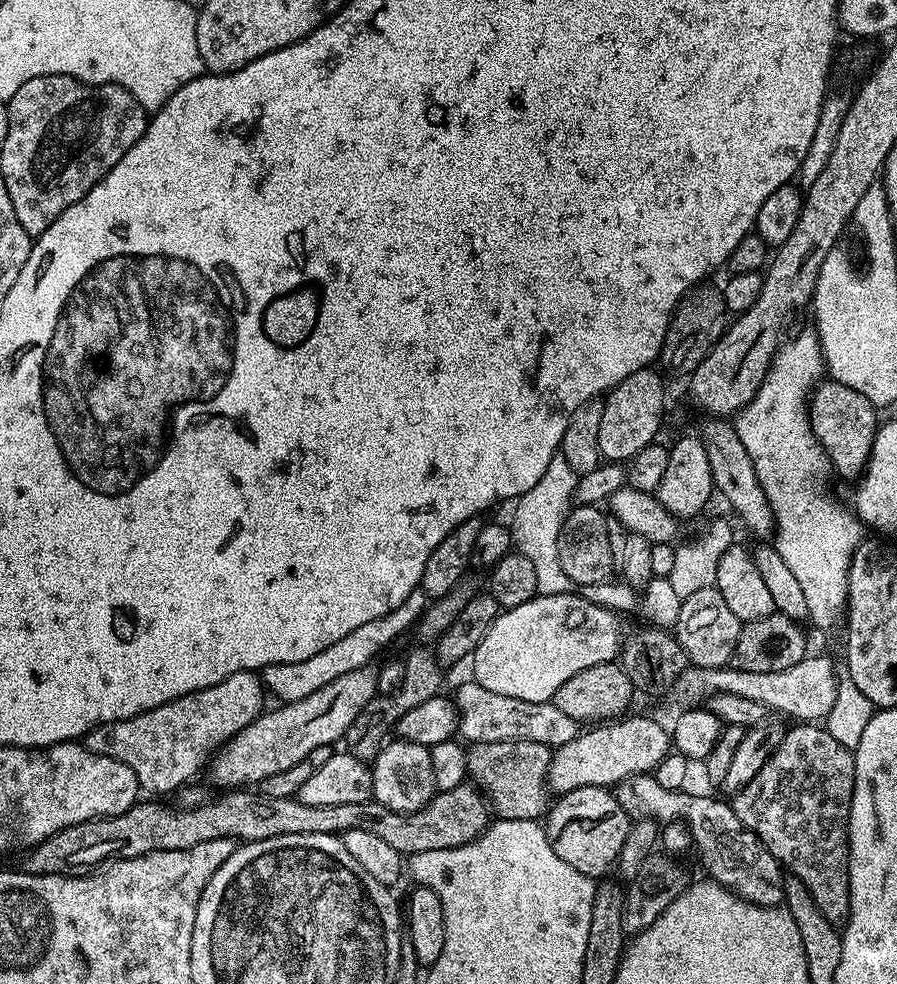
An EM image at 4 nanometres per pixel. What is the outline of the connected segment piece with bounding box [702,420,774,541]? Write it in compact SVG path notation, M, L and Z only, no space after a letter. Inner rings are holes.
M716 420L708 428L708 433L702 436L706 446L706 458L710 458L710 474L717 493L728 499L730 507L736 511L738 519L744 523L744 528L756 540L771 541L774 536L774 521L766 494L755 477L754 464L747 454L746 448L731 423Z

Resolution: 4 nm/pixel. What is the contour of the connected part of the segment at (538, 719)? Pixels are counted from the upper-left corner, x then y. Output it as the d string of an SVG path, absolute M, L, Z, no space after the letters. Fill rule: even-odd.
M467 683L457 690L456 696L454 695L454 705L459 735L469 745L525 740L547 744L555 750L573 740L578 734L578 721L570 714L562 714L562 710L558 710L554 703L522 702L522 698L506 698L506 694L494 694L494 690L486 690L486 686L481 684Z

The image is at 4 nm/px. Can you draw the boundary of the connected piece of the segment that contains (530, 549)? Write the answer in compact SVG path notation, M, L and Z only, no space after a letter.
M557 454L550 466L546 466L542 478L538 478L538 482L534 482L534 486L530 486L530 490L526 490L515 501L516 509L512 512L512 524L510 523L512 543L515 551L521 552L530 562L532 577L536 580L536 591L541 596L573 591L572 580L566 578L566 570L562 570L562 562L558 562L558 538L562 534L562 526L568 513L574 507L577 492L576 472L570 470L570 464L564 456Z

